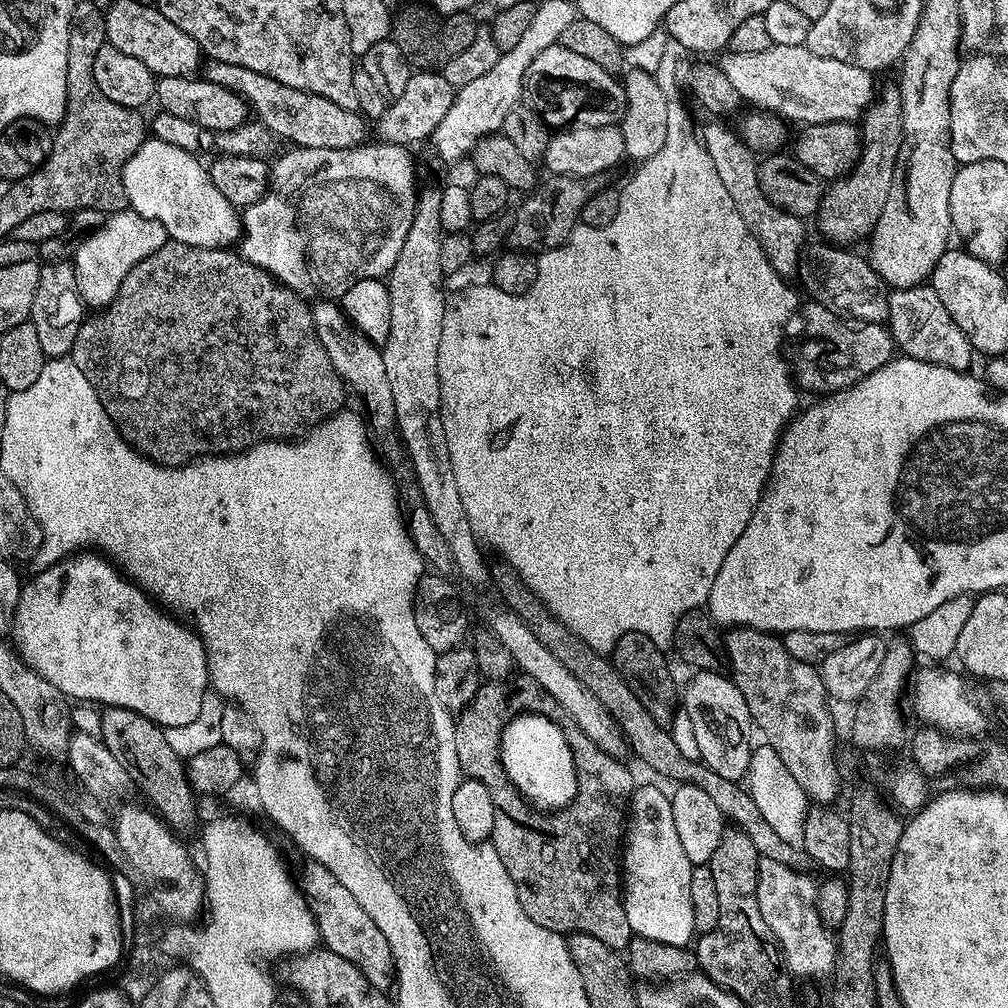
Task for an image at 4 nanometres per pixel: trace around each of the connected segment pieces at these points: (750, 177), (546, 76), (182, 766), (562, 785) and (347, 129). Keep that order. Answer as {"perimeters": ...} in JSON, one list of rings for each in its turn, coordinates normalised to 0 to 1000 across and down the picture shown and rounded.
{"perimeters":[[[[706,122],[710,123],[700,124],[698,131],[696,127],[698,147],[704,153],[708,161],[708,169],[712,169],[712,175],[719,182],[724,196],[728,196],[728,204],[732,204],[732,212],[736,212],[736,220],[740,220],[744,232],[752,236],[768,268],[772,268],[772,272],[779,276],[789,275],[794,265],[796,247],[799,245],[799,219],[795,215],[786,214],[780,208],[768,204],[768,200],[764,200],[764,196],[754,188],[754,165],[751,152],[743,147],[731,132],[729,135],[718,124],[721,122]]],[[[556,43],[538,50],[520,74],[519,102],[529,107],[540,118],[541,123],[548,129],[559,129],[564,125],[575,123],[611,123],[623,106],[619,84],[608,72],[597,69],[585,58],[577,58],[577,54],[569,54],[569,50],[562,50]]],[[[104,701],[99,710],[97,729],[103,739],[121,756],[128,775],[139,781],[142,793],[153,803],[156,810],[172,823],[190,821],[194,817],[196,790],[187,774],[187,763],[181,751],[165,736],[165,728],[159,719],[149,716],[141,708],[124,702]]],[[[528,706],[508,711],[496,728],[495,755],[501,771],[512,779],[521,795],[533,803],[555,804],[571,791],[573,776],[567,745],[562,736],[562,728],[558,728],[546,712],[531,710]]],[[[215,60],[209,61],[205,65],[207,67],[203,66],[200,71],[201,78],[212,81],[216,85],[224,85],[230,91],[242,96],[253,118],[261,123],[271,136],[279,140],[287,139],[285,141],[287,144],[315,149],[343,149],[354,147],[366,138],[366,120],[354,110],[339,109],[339,105],[327,101],[327,97],[292,89],[292,85],[272,81],[272,77],[264,77],[264,73],[256,73],[240,65],[228,65],[224,62]]]]}

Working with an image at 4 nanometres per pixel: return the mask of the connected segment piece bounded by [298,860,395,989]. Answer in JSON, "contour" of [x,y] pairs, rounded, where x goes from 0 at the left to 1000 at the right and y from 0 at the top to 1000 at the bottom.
{"contour":[[[311,853],[302,856],[304,857],[298,869],[296,868],[296,880],[313,913],[320,939],[327,941],[335,949],[342,950],[349,957],[353,957],[368,977],[380,981],[381,974],[390,973],[392,956],[387,946],[386,936],[383,935],[379,923],[371,918],[367,907],[352,894],[351,887],[340,879],[323,859]]]}

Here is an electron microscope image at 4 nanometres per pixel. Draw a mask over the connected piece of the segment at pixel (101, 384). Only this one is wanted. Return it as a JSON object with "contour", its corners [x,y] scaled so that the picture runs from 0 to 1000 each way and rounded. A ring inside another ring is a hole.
{"contour":[[[168,237],[166,242],[153,248],[153,252],[137,260],[137,264],[133,264],[129,272],[125,272],[113,300],[92,313],[95,313],[92,317],[91,314],[84,316],[82,323],[77,327],[77,335],[73,335],[69,355],[77,363],[79,372],[89,379],[89,383],[93,383],[105,411],[109,411],[123,436],[140,452],[145,452],[156,460],[186,460],[188,456],[200,452],[240,448],[243,444],[251,444],[253,440],[258,440],[262,437],[291,438],[302,435],[311,425],[320,421],[342,404],[343,381],[327,359],[327,354],[315,335],[307,299],[298,291],[291,290],[289,286],[284,286],[271,278],[269,272],[252,264],[233,249],[188,244]]]}

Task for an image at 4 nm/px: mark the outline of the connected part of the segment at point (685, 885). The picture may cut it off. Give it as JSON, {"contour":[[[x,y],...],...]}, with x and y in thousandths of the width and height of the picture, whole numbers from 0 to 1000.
{"contour":[[[639,778],[636,782],[634,779],[625,795],[625,809],[621,813],[621,840],[617,845],[617,888],[621,915],[625,915],[628,930],[636,929],[645,935],[657,935],[661,938],[673,940],[683,940],[688,936],[691,928],[688,899],[685,896],[685,867],[688,860],[673,831],[664,787],[659,787],[651,778]]]}

